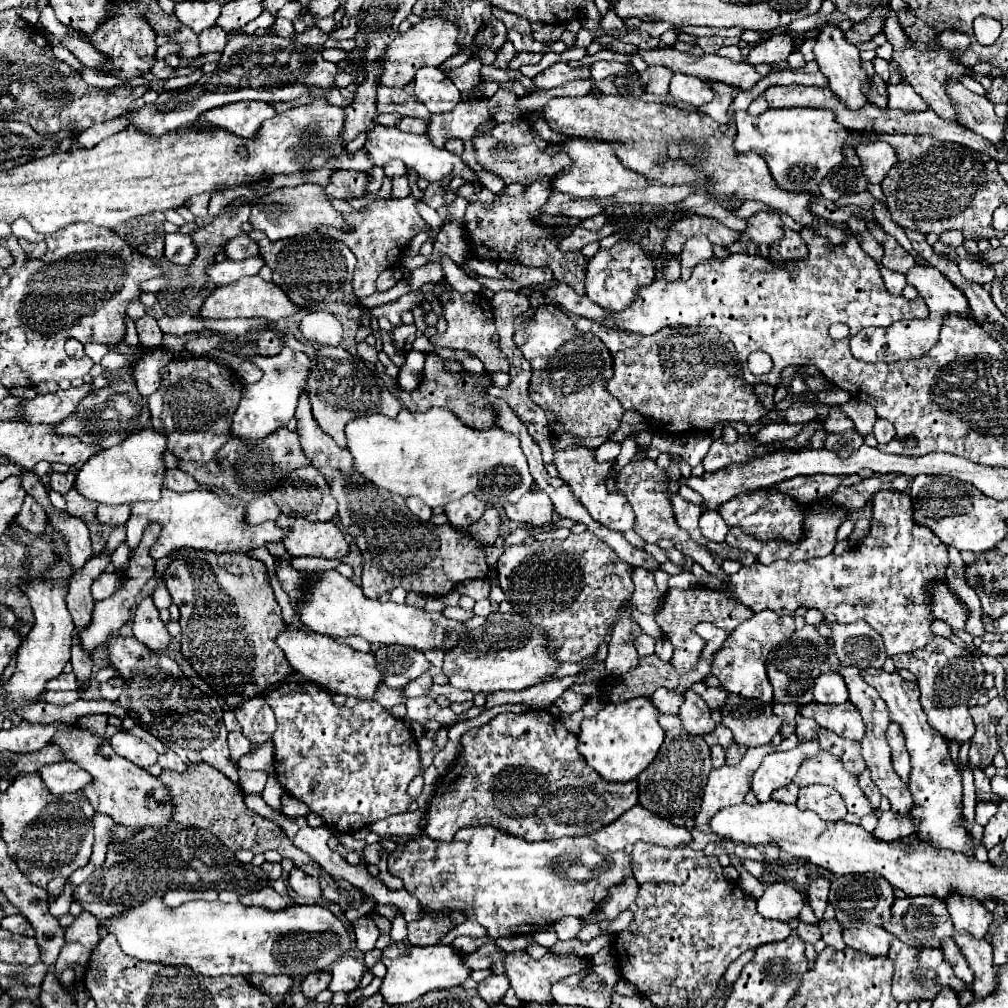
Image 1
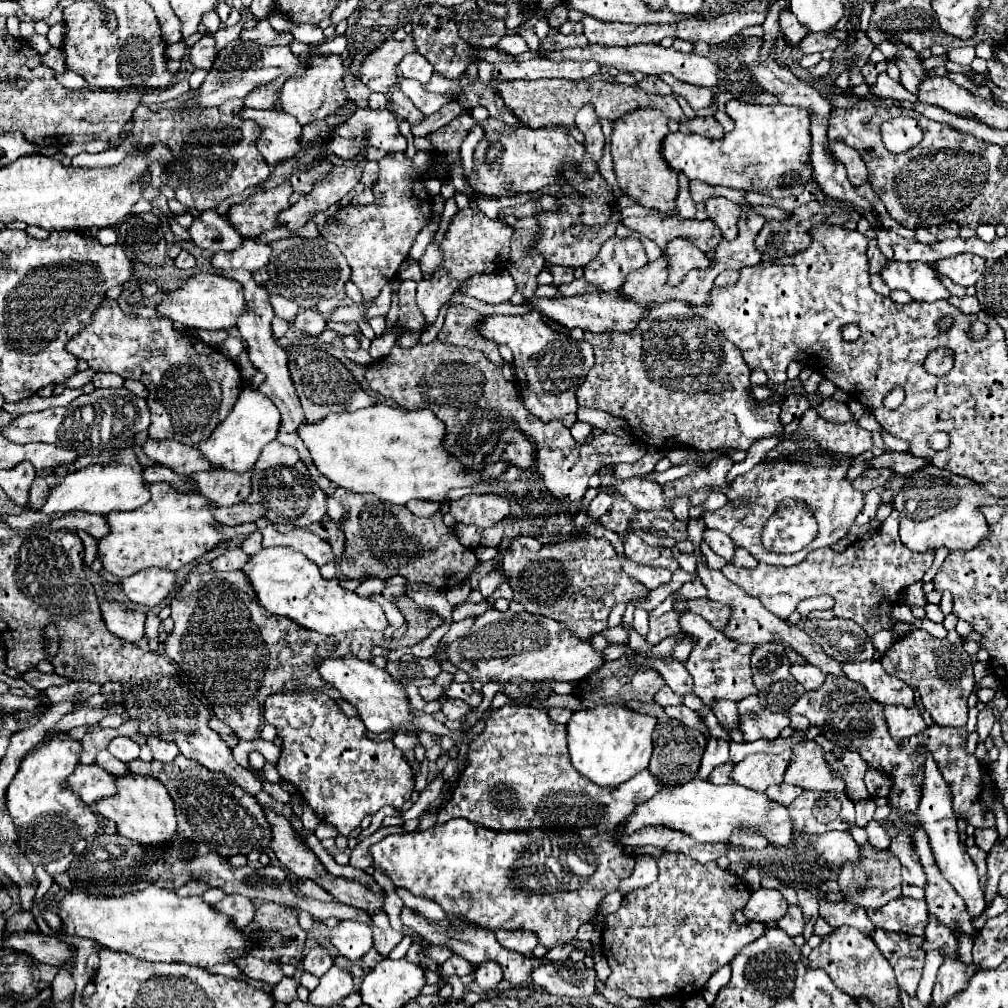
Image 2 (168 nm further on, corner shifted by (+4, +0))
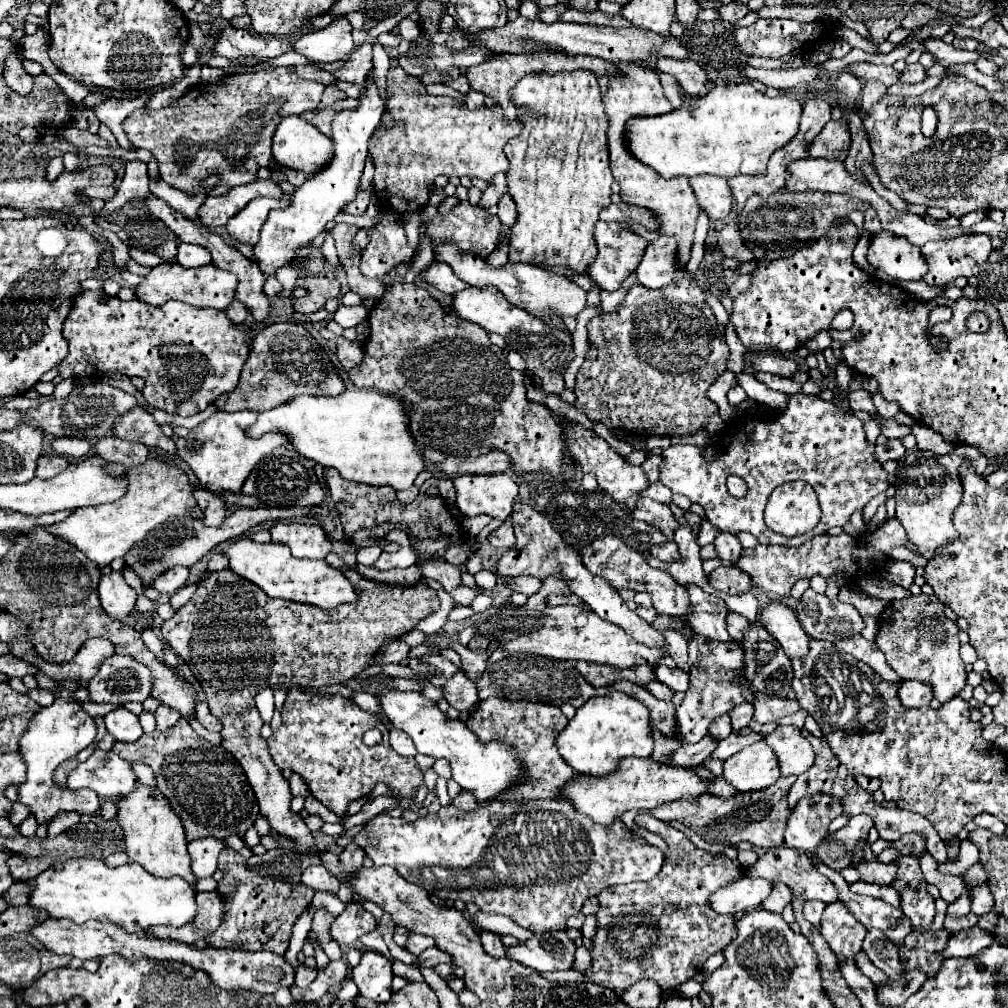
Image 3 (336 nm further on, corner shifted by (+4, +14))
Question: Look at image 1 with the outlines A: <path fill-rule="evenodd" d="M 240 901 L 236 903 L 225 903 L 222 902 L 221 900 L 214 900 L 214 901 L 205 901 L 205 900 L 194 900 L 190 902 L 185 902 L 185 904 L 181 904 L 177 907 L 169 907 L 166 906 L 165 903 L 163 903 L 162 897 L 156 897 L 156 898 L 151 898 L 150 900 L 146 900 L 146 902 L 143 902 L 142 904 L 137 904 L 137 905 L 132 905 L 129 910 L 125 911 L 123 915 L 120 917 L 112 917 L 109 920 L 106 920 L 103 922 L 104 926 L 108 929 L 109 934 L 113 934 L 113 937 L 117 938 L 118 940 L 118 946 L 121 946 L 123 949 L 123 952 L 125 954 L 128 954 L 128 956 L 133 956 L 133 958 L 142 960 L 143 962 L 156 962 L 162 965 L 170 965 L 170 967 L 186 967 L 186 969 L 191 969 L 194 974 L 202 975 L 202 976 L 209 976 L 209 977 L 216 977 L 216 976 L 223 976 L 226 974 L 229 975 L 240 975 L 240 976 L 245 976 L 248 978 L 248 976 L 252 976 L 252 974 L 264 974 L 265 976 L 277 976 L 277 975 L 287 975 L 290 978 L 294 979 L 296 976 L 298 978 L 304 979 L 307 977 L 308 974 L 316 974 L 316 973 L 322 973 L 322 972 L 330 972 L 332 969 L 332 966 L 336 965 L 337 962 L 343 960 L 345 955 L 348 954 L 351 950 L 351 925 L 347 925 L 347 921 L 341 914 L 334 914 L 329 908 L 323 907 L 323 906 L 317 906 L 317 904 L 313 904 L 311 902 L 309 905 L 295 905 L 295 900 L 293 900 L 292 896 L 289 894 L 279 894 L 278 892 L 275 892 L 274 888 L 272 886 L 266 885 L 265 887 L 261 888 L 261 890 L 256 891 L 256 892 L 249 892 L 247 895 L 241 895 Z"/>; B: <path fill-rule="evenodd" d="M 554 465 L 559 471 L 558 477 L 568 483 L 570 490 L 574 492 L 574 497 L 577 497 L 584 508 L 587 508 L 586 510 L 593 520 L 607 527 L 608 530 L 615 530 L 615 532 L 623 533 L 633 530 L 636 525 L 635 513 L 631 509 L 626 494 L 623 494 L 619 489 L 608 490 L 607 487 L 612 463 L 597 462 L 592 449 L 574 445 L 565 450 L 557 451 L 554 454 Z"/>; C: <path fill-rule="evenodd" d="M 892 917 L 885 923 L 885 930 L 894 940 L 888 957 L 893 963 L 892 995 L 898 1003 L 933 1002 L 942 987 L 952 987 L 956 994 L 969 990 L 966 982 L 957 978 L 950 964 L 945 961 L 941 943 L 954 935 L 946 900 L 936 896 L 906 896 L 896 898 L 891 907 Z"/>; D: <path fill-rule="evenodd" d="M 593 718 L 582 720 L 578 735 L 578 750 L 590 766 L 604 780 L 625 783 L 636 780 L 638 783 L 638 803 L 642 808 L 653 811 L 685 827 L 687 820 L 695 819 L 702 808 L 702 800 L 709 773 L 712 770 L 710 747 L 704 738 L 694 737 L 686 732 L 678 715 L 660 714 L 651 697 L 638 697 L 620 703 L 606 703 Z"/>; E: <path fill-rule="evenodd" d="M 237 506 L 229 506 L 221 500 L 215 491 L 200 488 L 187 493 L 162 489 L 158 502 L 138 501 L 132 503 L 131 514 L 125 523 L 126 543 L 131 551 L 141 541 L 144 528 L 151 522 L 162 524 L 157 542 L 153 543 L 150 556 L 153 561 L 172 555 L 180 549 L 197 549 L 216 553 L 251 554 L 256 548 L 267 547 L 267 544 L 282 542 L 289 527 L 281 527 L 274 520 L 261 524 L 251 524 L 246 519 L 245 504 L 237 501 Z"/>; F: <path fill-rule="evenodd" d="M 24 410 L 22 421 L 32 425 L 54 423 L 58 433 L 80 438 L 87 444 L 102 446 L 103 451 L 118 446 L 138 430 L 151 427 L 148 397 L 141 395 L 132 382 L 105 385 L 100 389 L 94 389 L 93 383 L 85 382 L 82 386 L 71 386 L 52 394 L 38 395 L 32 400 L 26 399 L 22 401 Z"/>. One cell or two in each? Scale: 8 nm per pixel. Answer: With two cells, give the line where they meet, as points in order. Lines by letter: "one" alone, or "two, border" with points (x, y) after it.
A: two, border (239, 903), (244, 905), (260, 905), (268, 909), (277, 910), (294, 905)
B: one
C: two, border (894, 937), (916, 947), (928, 946), (940, 949)
D: two, border (660, 714), (658, 724), (664, 732), (664, 740), (656, 756), (636, 776), (636, 779)
E: one
F: two, border (94, 390), (76, 406), (72, 413), (55, 424)

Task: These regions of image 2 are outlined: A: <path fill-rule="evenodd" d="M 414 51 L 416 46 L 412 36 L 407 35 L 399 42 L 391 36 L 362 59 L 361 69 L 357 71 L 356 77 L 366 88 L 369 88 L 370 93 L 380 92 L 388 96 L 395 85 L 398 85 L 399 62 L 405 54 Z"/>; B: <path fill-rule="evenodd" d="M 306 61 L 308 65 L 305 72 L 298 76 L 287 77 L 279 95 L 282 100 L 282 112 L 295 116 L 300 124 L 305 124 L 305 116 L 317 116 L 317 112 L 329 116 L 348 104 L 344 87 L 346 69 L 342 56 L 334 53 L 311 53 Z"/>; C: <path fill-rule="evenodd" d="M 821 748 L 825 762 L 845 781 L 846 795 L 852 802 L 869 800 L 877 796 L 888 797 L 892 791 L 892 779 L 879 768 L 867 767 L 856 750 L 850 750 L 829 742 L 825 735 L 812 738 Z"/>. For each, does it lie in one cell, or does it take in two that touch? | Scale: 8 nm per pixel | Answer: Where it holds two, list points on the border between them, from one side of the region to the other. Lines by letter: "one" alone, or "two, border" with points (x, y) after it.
A: one
B: one
C: two, border (868, 767), (865, 770), (863, 782), (867, 792), (873, 797)

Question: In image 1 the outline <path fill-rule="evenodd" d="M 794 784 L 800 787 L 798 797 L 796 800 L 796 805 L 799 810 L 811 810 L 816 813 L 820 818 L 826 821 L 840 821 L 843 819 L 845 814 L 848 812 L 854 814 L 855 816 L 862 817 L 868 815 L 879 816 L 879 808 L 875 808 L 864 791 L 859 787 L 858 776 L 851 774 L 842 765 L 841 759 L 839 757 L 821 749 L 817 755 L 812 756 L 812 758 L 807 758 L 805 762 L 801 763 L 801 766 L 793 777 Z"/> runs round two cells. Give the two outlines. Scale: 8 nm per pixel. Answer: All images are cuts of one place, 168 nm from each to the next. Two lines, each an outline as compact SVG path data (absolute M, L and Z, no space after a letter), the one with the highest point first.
M823 749L801 763L792 782L799 787L820 784L834 788L845 802L847 812L855 816L880 815L879 808L871 804L859 787L858 776L848 772L839 757Z
M820 784L800 787L796 805L799 810L811 810L826 821L840 821L848 813L837 790Z

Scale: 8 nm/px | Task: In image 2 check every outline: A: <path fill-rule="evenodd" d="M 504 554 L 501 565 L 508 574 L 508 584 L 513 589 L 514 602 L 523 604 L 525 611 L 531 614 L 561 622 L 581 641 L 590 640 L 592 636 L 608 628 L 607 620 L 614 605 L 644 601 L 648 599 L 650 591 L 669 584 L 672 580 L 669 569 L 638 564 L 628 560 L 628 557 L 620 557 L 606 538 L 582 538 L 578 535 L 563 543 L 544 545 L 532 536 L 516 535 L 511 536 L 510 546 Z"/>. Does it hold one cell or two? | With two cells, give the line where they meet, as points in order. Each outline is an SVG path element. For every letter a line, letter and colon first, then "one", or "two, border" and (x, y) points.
A: two, border (620, 557), (619, 563), (622, 568), (632, 577), (635, 577), (649, 591)

